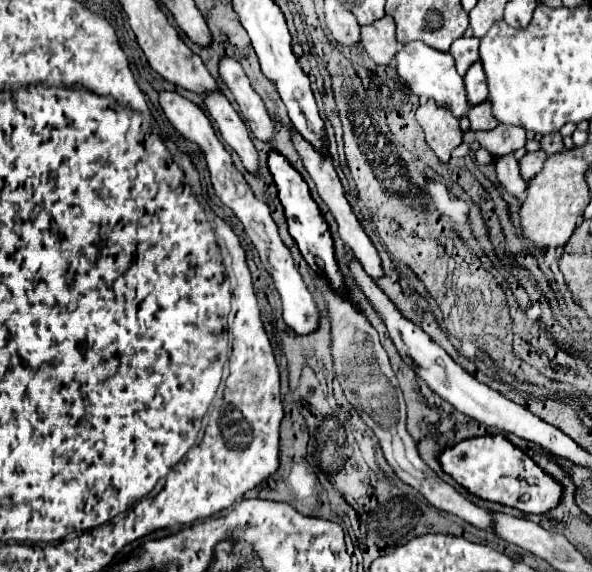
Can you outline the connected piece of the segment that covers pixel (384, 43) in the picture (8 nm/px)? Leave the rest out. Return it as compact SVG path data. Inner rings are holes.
M383 16L381 20L363 26L361 44L377 64L391 64L399 52L399 42L395 40L395 22L391 16Z

